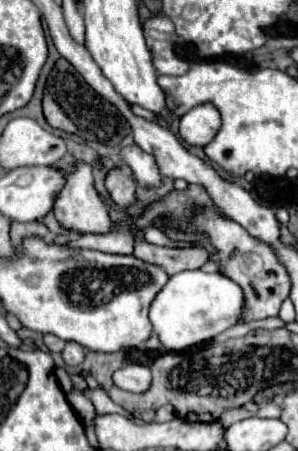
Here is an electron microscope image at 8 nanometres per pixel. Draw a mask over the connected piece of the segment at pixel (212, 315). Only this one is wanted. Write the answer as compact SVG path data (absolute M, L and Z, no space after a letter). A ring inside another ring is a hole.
M186 270L168 278L166 286L150 304L150 322L160 338L160 344L170 352L180 352L194 344L212 340L220 332L238 324L238 316L244 304L244 294L238 284L230 278L214 272Z

